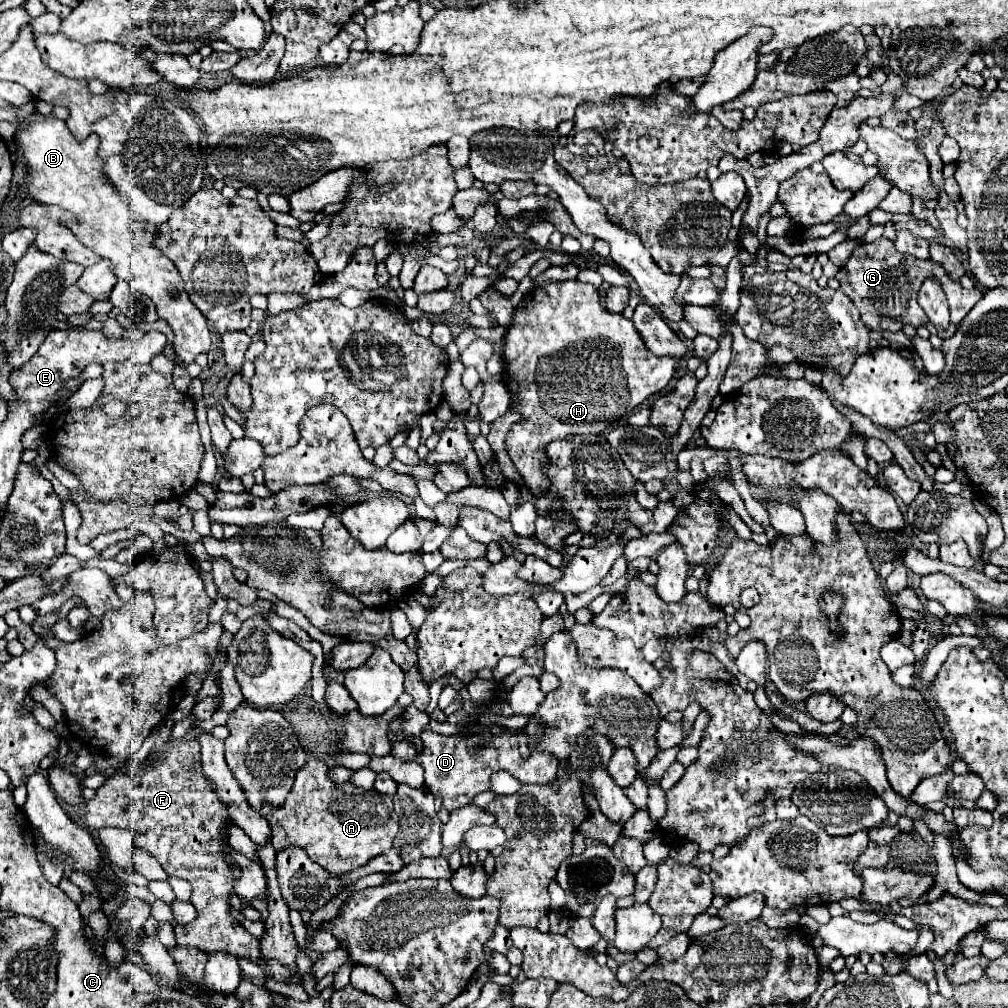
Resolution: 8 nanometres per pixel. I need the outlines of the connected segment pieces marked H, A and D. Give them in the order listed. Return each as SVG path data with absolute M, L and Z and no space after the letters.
M568 280L568 282L560 282L560 284L550 284L550 286L544 286L544 288L536 288L532 294L528 294L524 298L524 302L520 302L516 312L514 312L514 326L506 330L506 338L504 338L504 362L506 362L504 378L506 378L508 390L512 394L512 400L520 402L518 408L520 408L524 420L528 418L530 422L546 426L550 438L558 440L558 438L566 438L570 434L602 434L606 428L610 428L612 424L616 424L624 416L628 416L646 398L666 390L666 386L670 384L670 380L674 376L676 358L672 358L672 356L656 356L642 342L644 340L640 338L640 334L634 328L632 320L624 318L622 314L612 314L612 312L608 312L606 308L600 306L598 288L594 288L592 284L586 284L586 282L580 282L580 280Z
M308 756L306 764L298 770L294 786L288 792L286 802L274 810L270 806L264 806L262 814L266 816L266 820L272 826L272 846L276 850L282 850L292 844L302 846L306 850L306 854L316 864L320 864L324 870L328 870L330 874L342 874L342 872L360 868L368 860L372 860L374 856L388 852L392 848L396 834L398 834L398 816L392 808L392 798L378 794L376 790L356 788L350 782L346 782L342 786L334 784L328 778L328 766L324 766L324 762L316 756Z
M500 724L484 726L484 730L470 730L454 736L442 736L432 730L422 732L424 750L416 754L416 762L424 768L424 788L430 790L436 798L442 798L442 806L452 812L462 806L468 806L472 798L490 788L492 774L504 770L510 772L524 784L544 784L544 764L558 764L554 754L538 750L534 744L528 744L530 756L524 760L518 748L518 732L528 734L524 728L504 728Z

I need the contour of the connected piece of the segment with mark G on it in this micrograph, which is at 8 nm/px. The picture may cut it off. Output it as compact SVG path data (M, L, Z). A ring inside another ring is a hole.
M878 238L870 244L860 244L848 258L848 262L838 270L836 274L838 282L840 282L840 290L856 304L862 322L870 328L870 330L890 330L890 332L898 332L902 330L904 324L912 324L912 326L920 326L926 324L934 334L938 334L940 338L948 338L956 332L958 324L962 322L962 318L974 308L974 304L984 296L984 290L980 288L962 288L960 282L952 280L948 276L948 272L932 262L932 260L920 260L908 254L900 254L894 248L894 242L888 238ZM926 278L936 278L936 280L944 280L944 288L946 288L946 296L948 302L952 304L952 320L950 320L950 328L944 332L936 332L932 328L932 324L926 320L924 310L918 306L916 302L916 294L918 288L922 286L922 282Z

